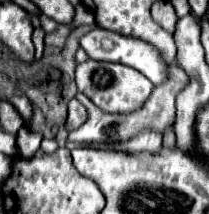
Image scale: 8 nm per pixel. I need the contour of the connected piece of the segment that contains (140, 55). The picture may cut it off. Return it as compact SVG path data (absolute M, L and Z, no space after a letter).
M94 28L86 36L82 36L80 46L88 52L88 56L92 60L118 62L118 64L132 66L132 68L140 70L154 86L160 86L162 82L166 82L168 70L174 64L174 62L166 62L164 54L154 44L150 44L146 40L140 40L140 38L134 38L134 36L124 36L124 34L118 34L118 32L112 32L112 30L104 30L104 28Z

